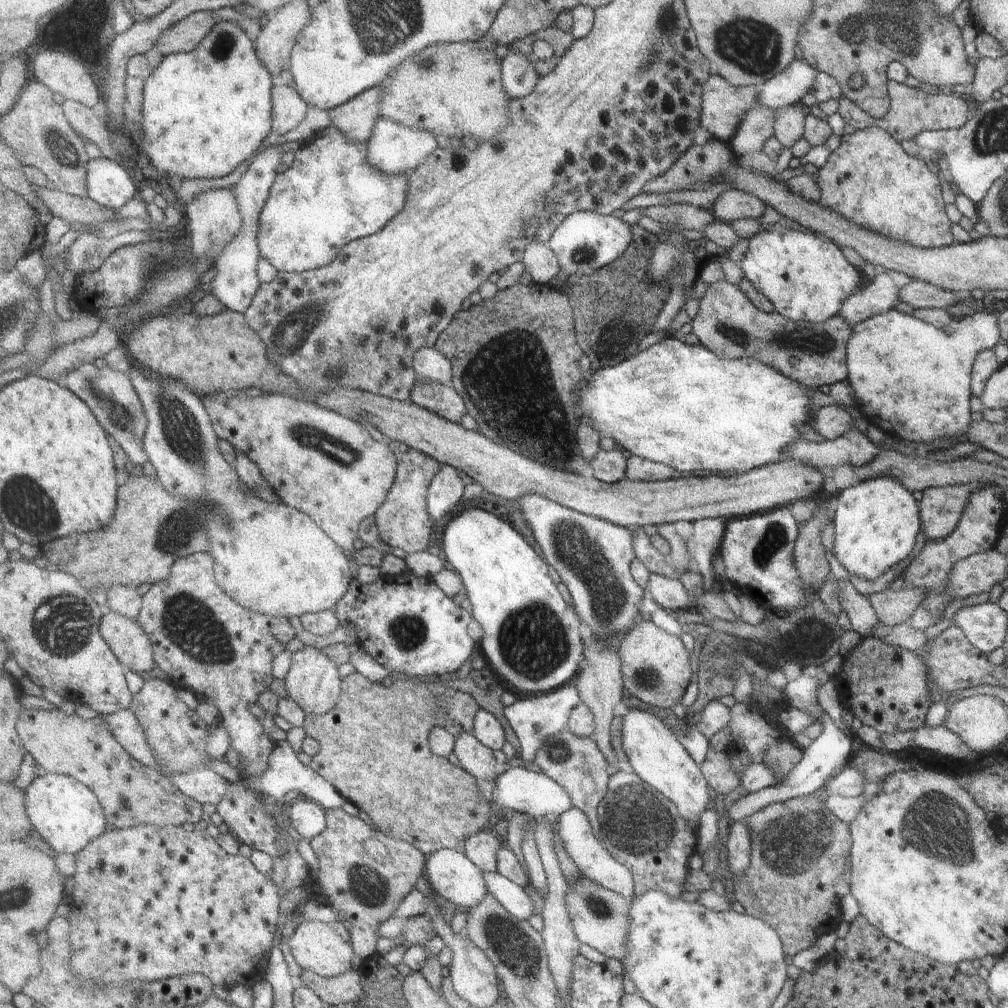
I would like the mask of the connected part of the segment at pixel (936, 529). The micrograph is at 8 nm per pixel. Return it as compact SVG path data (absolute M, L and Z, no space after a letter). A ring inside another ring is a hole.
M965 483L944 487L929 487L922 491L918 505L920 528L925 535L927 544L945 538L956 528L958 520L963 514L968 496L991 484L975 486Z

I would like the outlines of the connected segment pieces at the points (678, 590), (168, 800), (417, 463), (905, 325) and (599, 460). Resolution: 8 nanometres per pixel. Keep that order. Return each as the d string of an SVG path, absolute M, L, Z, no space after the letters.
M651 573L648 592L659 606L667 610L683 611L690 607L690 594L683 582Z
M23 710L23 716L19 716L19 736L23 736L23 746L29 750L29 754L37 760L39 766L43 766L47 772L59 772L67 776L75 776L77 780L85 782L89 788L95 790L95 794L103 800L107 820L113 822L120 829L130 829L153 824L153 826L167 827L177 826L185 822L199 822L203 816L203 806L194 798L187 796L179 787L175 786L171 779L167 778L159 769L151 768L136 759L131 753L121 746L115 736L111 734L109 726L99 716L94 719L79 718L79 716L67 716L63 710Z
M389 441L388 445L398 460L398 470L390 495L374 516L375 523L383 540L405 551L407 556L411 553L427 551L429 546L433 545L433 526L435 526L435 521L428 511L428 492L442 464L432 456L405 443Z
M889 309L887 312L879 313L865 320L859 320L851 327L851 334L846 344L846 378L845 380L851 385L852 391L856 396L856 409L869 425L875 425L884 433L903 439L907 442L914 443L930 443L937 439L958 439L964 437L966 428L971 422L969 417L969 399L972 397L970 393L970 372L975 355L982 350L992 349L997 342L1001 342L998 329L998 316L996 313L977 311L971 315L966 315L961 320L952 324L951 334L947 335L936 329L934 326L928 325L913 316L900 313L897 310Z
M601 449L589 464L592 467L593 476L604 483L618 483L626 478L628 459L625 459L619 450Z

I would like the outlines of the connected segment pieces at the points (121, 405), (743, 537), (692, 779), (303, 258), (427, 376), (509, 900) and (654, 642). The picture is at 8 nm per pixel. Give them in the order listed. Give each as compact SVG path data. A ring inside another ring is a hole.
M83 363L77 369L74 368L71 372L67 372L64 382L67 389L79 396L79 399L91 408L93 416L99 419L108 435L119 441L135 465L139 464L142 467L147 460L150 460L144 444L148 416L129 375L109 366L97 368L93 363Z
M788 506L726 520L717 552L725 567L725 580L771 610L779 608L787 611L805 605L804 594L807 591L815 593L819 587L805 585L796 571L793 549L798 533L797 523Z
M628 709L622 718L620 739L623 743L627 759L634 771L649 783L670 798L680 810L684 819L696 830L707 802L707 784L703 780L702 767L691 758L689 751L685 748L682 738L677 737L668 722L660 720L657 716L649 714L640 709Z
M334 125L302 144L292 164L277 175L262 210L258 230L260 256L269 260L278 271L302 273L326 267L350 242L383 230L391 222L391 218L395 218L406 207L410 180L407 173L391 176L373 168L368 152L367 143L348 141Z
M427 345L414 355L414 369L423 381L433 381L449 385L453 378L453 365L440 348Z
M499 871L485 872L487 888L489 892L519 920L531 918L533 914L533 900L525 892L522 886L515 881L509 880Z
M645 616L620 642L625 687L630 694L659 708L671 709L681 702L696 669L695 656L687 652L681 637L669 634Z

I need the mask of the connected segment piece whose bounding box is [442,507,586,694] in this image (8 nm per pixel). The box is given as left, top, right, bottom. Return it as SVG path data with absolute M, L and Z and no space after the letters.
M471 507L455 515L442 536L446 560L464 580L468 598L473 604L473 616L483 630L480 640L487 665L503 682L523 694L554 691L574 683L579 675L579 662L586 658L586 646L581 640L581 618L574 608L563 600L557 584L549 576L549 563L545 562L527 540L505 520L479 507Z

